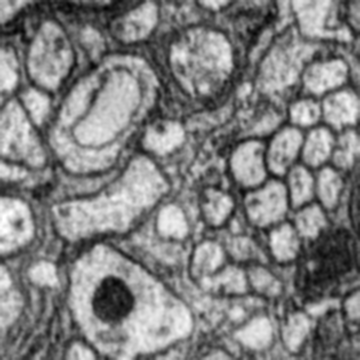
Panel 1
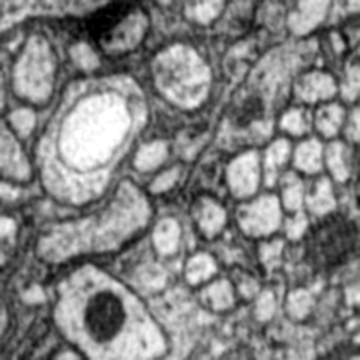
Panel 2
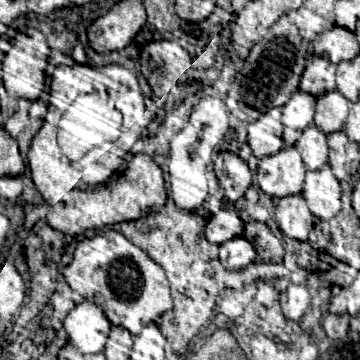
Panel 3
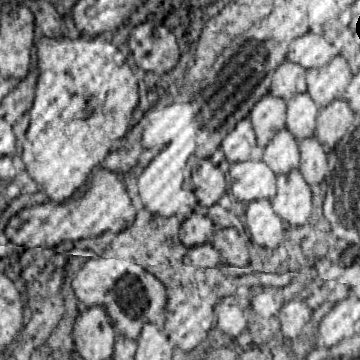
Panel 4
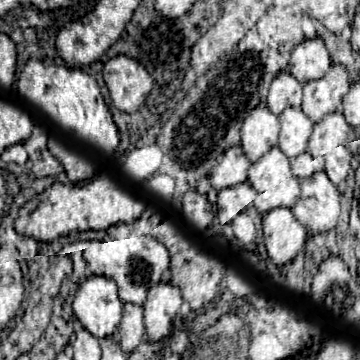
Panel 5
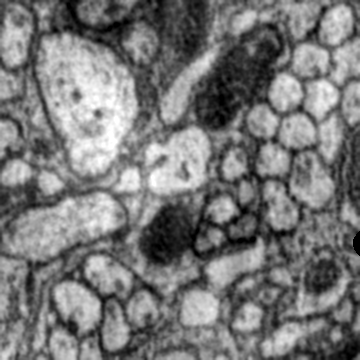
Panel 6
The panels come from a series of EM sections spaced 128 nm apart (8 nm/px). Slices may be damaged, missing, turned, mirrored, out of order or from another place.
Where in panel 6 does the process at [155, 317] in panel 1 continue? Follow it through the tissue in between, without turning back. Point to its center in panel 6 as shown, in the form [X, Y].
[105, 274]

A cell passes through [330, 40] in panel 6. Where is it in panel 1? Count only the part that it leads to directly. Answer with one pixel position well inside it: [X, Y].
[325, 75]

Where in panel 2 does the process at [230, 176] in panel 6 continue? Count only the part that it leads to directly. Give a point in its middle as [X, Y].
[209, 213]

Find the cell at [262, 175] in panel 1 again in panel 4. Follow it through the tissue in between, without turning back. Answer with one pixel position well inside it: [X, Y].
[238, 146]

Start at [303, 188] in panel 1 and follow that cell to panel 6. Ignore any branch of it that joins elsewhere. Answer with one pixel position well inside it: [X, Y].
[298, 132]

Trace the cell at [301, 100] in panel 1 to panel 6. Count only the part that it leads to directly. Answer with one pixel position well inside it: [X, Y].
[310, 60]

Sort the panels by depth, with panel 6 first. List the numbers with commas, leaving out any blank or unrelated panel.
6, 5, 4, 3, 2, 1

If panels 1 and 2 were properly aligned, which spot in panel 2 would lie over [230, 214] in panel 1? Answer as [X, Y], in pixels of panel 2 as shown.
[221, 232]

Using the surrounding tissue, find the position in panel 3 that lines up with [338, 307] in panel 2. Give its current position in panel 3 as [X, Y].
[341, 309]

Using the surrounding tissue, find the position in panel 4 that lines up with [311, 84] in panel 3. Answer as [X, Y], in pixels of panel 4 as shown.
[281, 97]

